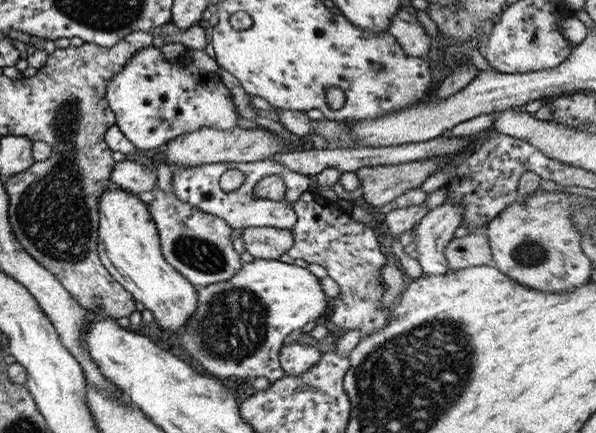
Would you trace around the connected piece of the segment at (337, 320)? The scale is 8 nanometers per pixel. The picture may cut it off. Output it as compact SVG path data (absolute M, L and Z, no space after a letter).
M310 189L303 191L292 203L292 211L297 218L290 229L293 244L286 255L293 260L302 259L307 264L316 263L324 267L328 277L337 283L338 295L330 304L330 321L343 333L359 329L360 337L384 327L394 302L388 308L380 308L380 297L386 287L379 269L386 263L386 258L380 253L377 235L372 233L372 226L354 221L336 202L333 203Z

